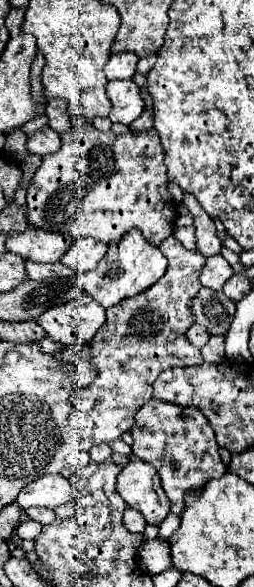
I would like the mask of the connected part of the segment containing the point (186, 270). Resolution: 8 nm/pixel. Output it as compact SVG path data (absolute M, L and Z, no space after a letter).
M174 237L164 239L158 249L164 257L168 257L166 275L142 295L110 307L106 311L108 319L102 331L96 333L92 341L80 347L64 347L64 351L56 355L58 359L76 365L84 365L88 359L100 369L98 379L94 379L92 385L78 389L70 399L74 409L84 411L84 433L80 433L80 447L84 451L104 441L118 441L126 431L132 429L134 415L152 399L152 383L162 371L202 363L200 349L186 339L186 331L194 323L190 305L192 297L196 297L200 291L198 275L206 257L200 253L190 253Z

